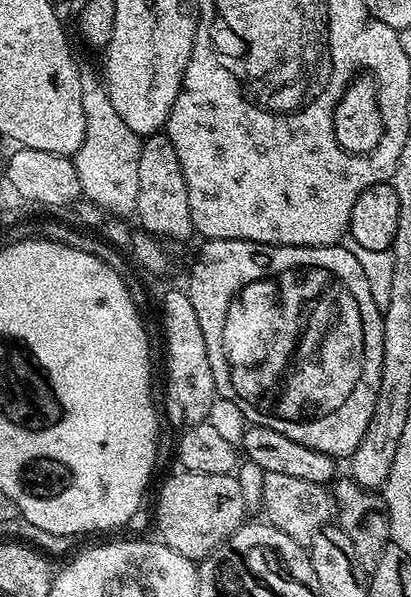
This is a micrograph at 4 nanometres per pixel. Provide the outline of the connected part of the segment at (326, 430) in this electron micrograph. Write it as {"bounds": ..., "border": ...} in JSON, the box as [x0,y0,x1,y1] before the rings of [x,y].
{"bounds":[286,304,384,458],"border":[[[360,304],[360,312],[364,312],[364,316],[380,316],[377,320],[364,320],[364,348],[368,348],[368,364],[364,364],[364,380],[360,380],[360,388],[356,388],[356,392],[352,392],[352,400],[348,400],[348,404],[344,404],[344,408],[340,408],[340,412],[336,412],[336,416],[328,416],[326,424],[318,424],[318,430],[314,430],[314,424],[286,424],[286,430],[288,430],[288,426],[292,426],[298,432],[320,438],[322,450],[326,450],[326,455],[333,458],[351,457],[358,442],[362,442],[362,434],[366,434],[366,426],[370,426],[370,414],[374,414],[374,402],[378,402],[378,390],[382,378],[384,318],[382,311],[375,304]]]}

